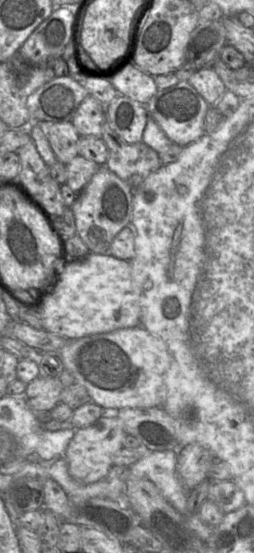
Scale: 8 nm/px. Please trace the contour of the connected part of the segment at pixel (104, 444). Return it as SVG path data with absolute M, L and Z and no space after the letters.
M100 417L91 425L77 428L66 449L70 475L78 482L89 484L102 480L113 466L115 454L123 447L126 432L118 417Z

